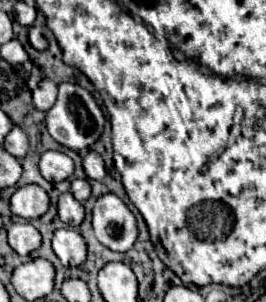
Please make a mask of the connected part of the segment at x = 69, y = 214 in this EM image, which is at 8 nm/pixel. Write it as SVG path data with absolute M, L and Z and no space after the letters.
M62 193L58 197L58 217L70 227L78 227L84 219L84 207L72 197L72 193Z

